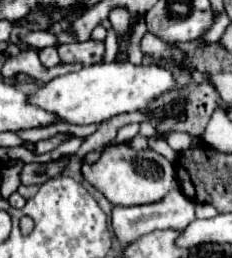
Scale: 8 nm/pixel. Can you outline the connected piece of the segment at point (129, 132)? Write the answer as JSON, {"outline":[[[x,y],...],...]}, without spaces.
{"outline":[[[132,123],[123,127],[122,129],[119,130],[115,139],[113,139],[113,141],[110,141],[109,143],[118,144],[126,141],[127,139],[133,138],[135,135],[137,135],[139,127],[140,125],[137,123]]]}

